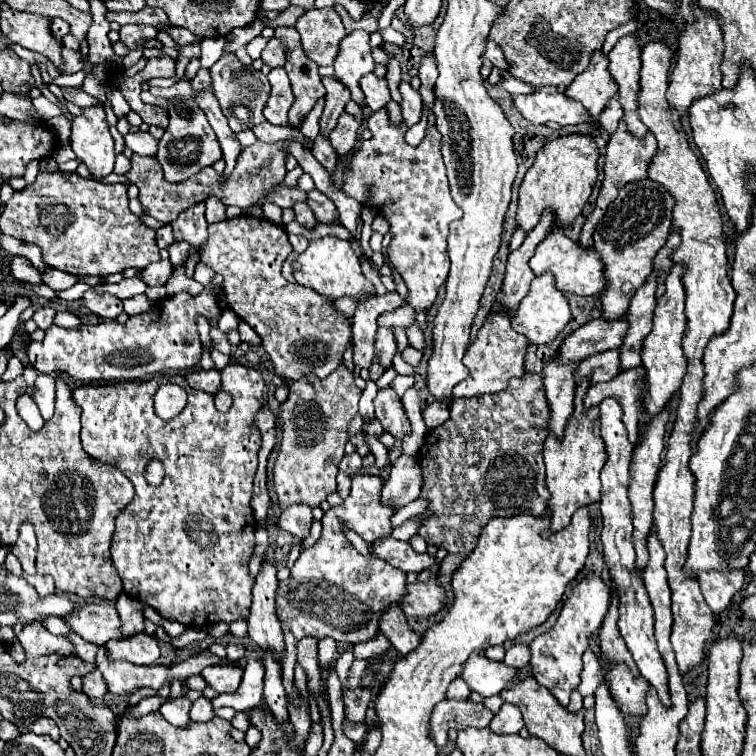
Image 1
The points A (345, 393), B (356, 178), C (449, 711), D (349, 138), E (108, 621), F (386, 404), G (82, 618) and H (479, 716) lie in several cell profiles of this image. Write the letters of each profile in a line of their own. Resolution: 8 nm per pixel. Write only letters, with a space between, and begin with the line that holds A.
A
B
C H
D
E G
F

